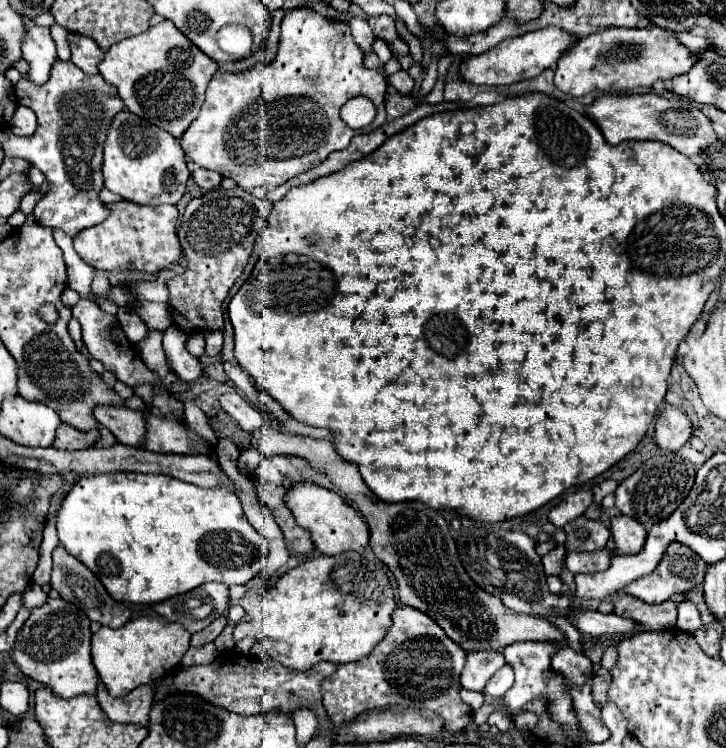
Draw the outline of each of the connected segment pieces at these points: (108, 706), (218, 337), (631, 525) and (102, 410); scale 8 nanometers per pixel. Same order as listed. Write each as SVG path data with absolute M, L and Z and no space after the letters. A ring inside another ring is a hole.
M98 683L98 691L96 691L96 699L110 721L134 723L134 725L142 725L146 729L148 729L148 713L152 707L152 695L154 695L152 685L138 687L124 697L108 695L104 683Z
M204 333L206 339L206 357L216 357L222 351L222 333Z
M616 517L612 519L610 531L614 535L614 543L616 543L616 551L620 555L636 555L640 553L640 549L644 547L644 537L646 537L646 529L644 525L640 525L636 519L632 517Z
M98 405L98 409L94 411L94 417L100 425L108 427L120 443L130 447L142 445L146 435L146 427L144 427L146 413L132 411L126 405L118 405L118 407Z

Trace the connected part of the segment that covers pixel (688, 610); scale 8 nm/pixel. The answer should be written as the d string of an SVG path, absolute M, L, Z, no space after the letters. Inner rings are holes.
M682 601L678 605L678 629L682 631L688 631L688 633L694 633L698 627L700 627L700 613L698 613L698 607L692 603L692 601Z

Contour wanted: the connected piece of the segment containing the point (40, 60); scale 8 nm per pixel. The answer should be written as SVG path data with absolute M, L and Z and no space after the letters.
M22 17L26 25L26 37L22 41L22 57L30 65L30 79L38 85L48 81L52 63L56 61L56 47L48 27L36 25L30 17Z

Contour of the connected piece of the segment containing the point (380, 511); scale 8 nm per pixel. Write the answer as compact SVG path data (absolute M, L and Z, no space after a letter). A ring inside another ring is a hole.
M263 428L260 433L260 451L262 451L264 457L272 457L272 455L300 455L300 457L308 459L314 467L324 469L328 479L366 517L366 523L370 527L370 547L376 553L376 557L380 561L384 561L390 567L390 571L394 573L394 577L398 581L398 587L400 587L400 603L416 607L416 609L424 611L426 615L430 615L446 631L446 635L454 643L458 643L466 653L470 653L470 651L484 651L484 649L502 651L506 645L512 645L516 641L548 641L548 643L566 645L566 639L560 633L560 629L554 629L548 621L544 621L540 617L532 617L532 615L526 615L526 613L516 613L516 611L504 607L500 599L492 597L490 593L484 593L484 589L480 589L468 577L466 569L460 563L460 557L458 557L458 551L456 551L456 543L454 543L454 539L450 535L448 523L446 523L446 519L442 517L440 511L434 511L434 509L430 509L430 507L426 507L424 503L418 503L418 501L404 501L404 503L384 503L384 501L380 501L364 485L356 465L344 461L336 453L336 449L334 449L334 445L330 441L312 439L312 437L292 437L292 435L286 435L286 433L273 428Z

